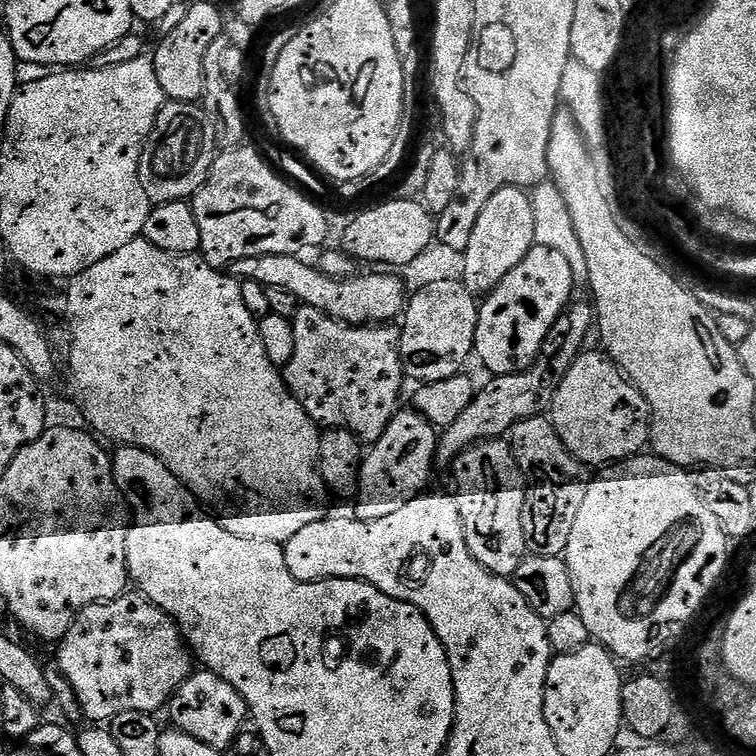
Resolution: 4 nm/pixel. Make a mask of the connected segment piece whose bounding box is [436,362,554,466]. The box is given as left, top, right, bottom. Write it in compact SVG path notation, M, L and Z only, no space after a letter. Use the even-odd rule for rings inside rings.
M543 362L525 368L523 372L512 372L509 376L492 376L484 389L477 391L472 397L470 406L454 418L450 427L439 433L436 446L436 459L442 465L451 465L460 453L472 444L481 440L498 440L507 437L512 427L519 420L537 415L538 409L544 410L551 405L554 384L548 368ZM540 407L540 408L536 408Z

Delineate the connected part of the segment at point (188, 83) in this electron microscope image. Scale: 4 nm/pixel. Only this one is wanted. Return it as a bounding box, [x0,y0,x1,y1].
[151,4,224,104]

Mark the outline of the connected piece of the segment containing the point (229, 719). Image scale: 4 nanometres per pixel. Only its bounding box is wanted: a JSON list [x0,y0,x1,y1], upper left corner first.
[170,670,248,750]

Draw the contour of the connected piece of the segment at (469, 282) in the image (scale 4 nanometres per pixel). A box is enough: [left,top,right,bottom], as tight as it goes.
[462,188,536,294]

